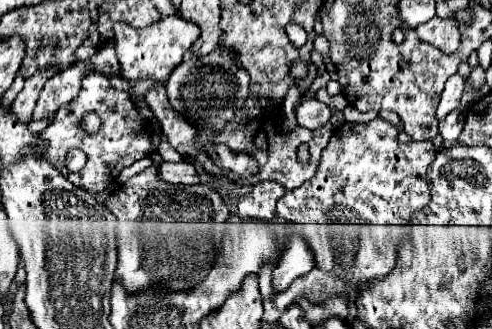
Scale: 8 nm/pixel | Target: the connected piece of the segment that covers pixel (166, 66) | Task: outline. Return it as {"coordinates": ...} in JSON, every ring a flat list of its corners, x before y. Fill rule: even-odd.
{"coordinates":[[179,16,163,18,161,22,147,26,145,30,133,30,125,24,113,26,113,34,115,34,113,42,115,42,117,60,121,66,121,76,133,84,139,80,145,80,145,78,151,78,157,82,167,82,171,70,177,66,177,62,181,62,183,54,199,38,199,32,201,30,197,30,197,26,181,20]]}

